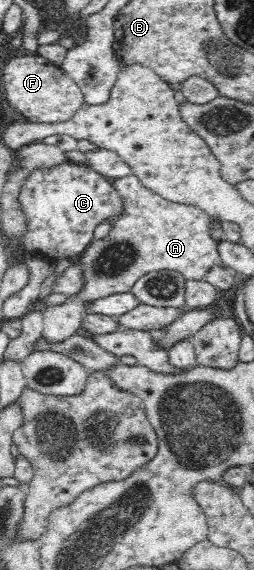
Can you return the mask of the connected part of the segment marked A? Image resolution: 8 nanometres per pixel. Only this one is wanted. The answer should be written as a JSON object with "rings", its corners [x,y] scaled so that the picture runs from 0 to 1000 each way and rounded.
{"rings":[[[528,305],[441,316],[488,368],[433,388],[437,402],[406,419],[354,426],[299,454],[319,468],[327,505],[236,535],[189,537],[169,547],[165,593],[240,600],[315,582],[319,558],[378,525],[504,514],[551,486],[618,475],[709,477],[736,493],[803,491],[803,482],[874,458],[858,425],[827,414],[827,379],[780,363],[685,358],[567,328]]]}

